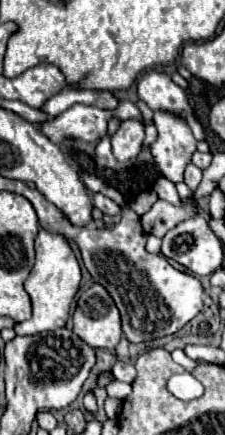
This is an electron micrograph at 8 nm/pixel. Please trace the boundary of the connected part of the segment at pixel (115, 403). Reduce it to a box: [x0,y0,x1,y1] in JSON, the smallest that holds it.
[104,397,122,419]

